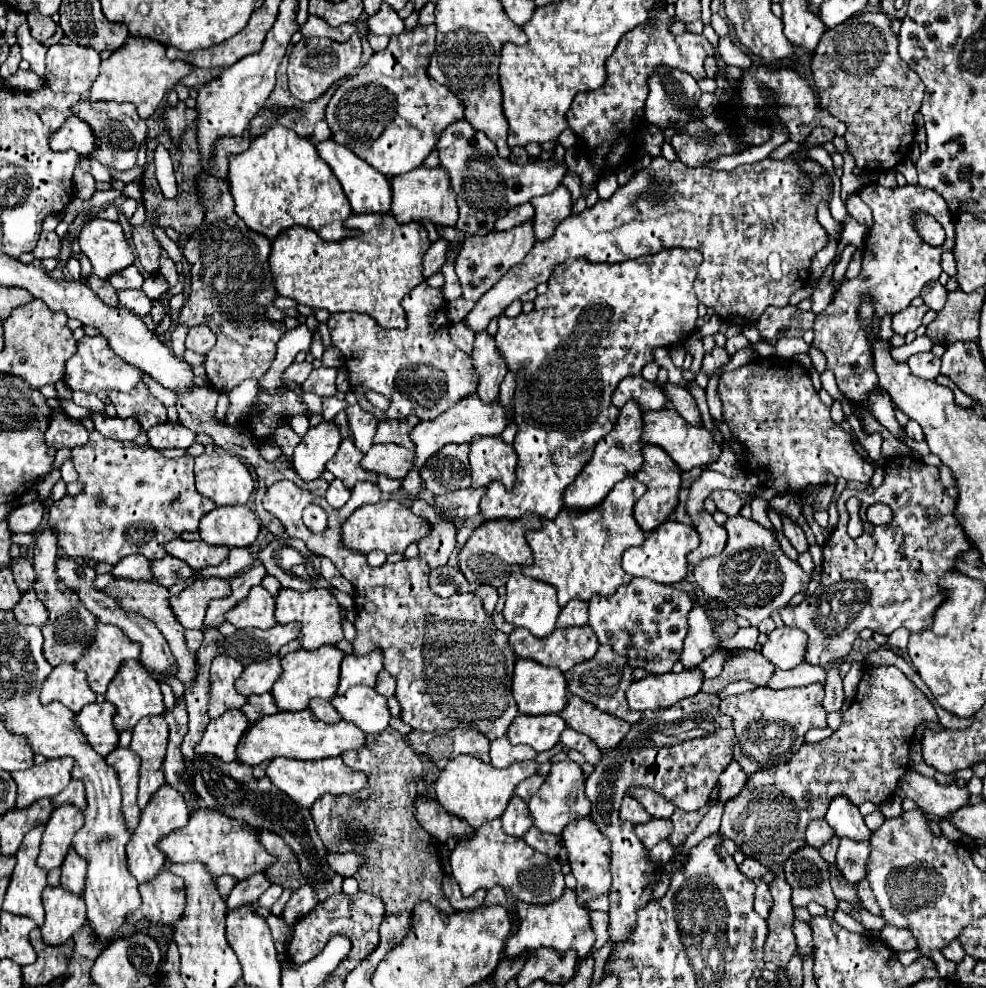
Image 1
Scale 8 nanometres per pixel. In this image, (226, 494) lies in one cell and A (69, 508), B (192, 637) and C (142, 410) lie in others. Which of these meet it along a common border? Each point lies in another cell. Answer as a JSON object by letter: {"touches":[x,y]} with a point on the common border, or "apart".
{"A":{"touches":[197,489]},"B":"apart","C":"apart"}

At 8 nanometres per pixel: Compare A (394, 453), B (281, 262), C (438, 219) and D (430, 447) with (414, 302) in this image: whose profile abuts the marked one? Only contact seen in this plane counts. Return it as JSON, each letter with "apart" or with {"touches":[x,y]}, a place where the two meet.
{"A":"apart","B":{"touches":[375,319]},"C":"apart","D":{"touches":[448,408]}}

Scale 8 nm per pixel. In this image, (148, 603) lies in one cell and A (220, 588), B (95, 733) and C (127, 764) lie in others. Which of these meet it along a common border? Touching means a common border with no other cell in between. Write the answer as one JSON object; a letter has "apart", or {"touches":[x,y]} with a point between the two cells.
{"A":{"touches":[174,614]},"B":"apart","C":"apart"}

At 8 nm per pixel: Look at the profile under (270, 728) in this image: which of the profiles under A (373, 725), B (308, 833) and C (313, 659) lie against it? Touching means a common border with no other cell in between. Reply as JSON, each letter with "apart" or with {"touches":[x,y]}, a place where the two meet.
{"A":{"touches":[354,725]},"B":{"touches":[244,763]},"C":{"touches":[294,710]}}

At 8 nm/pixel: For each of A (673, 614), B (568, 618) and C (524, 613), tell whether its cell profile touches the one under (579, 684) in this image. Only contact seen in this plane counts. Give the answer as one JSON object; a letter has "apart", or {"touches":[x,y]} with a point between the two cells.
{"A":{"touches":[618,653]},"B":"apart","C":"apart"}

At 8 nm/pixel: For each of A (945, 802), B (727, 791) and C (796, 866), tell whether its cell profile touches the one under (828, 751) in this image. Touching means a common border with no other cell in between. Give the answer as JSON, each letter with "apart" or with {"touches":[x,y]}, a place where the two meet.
{"A":{"touches":[901,779]},"B":{"touches":[738,792]},"C":{"touches":[793,854]}}

